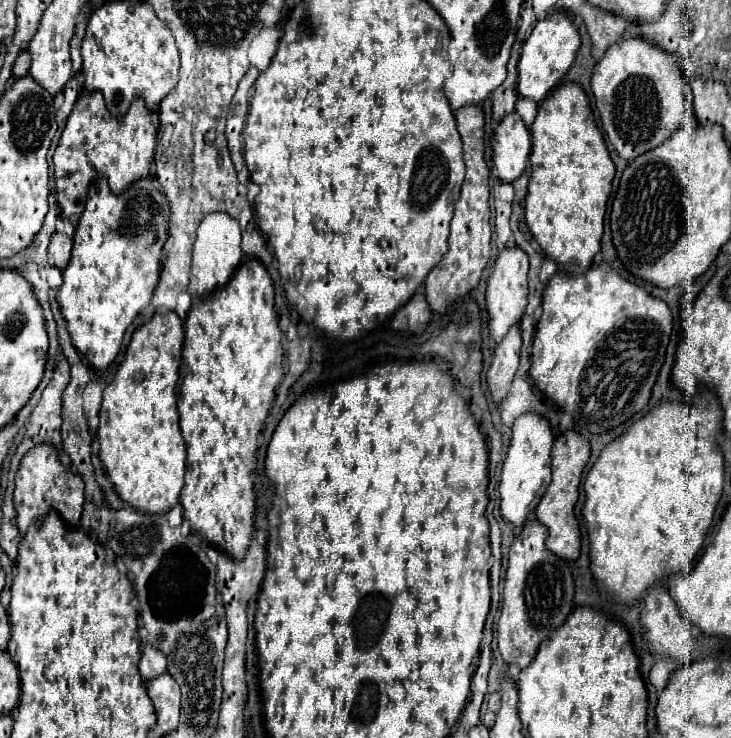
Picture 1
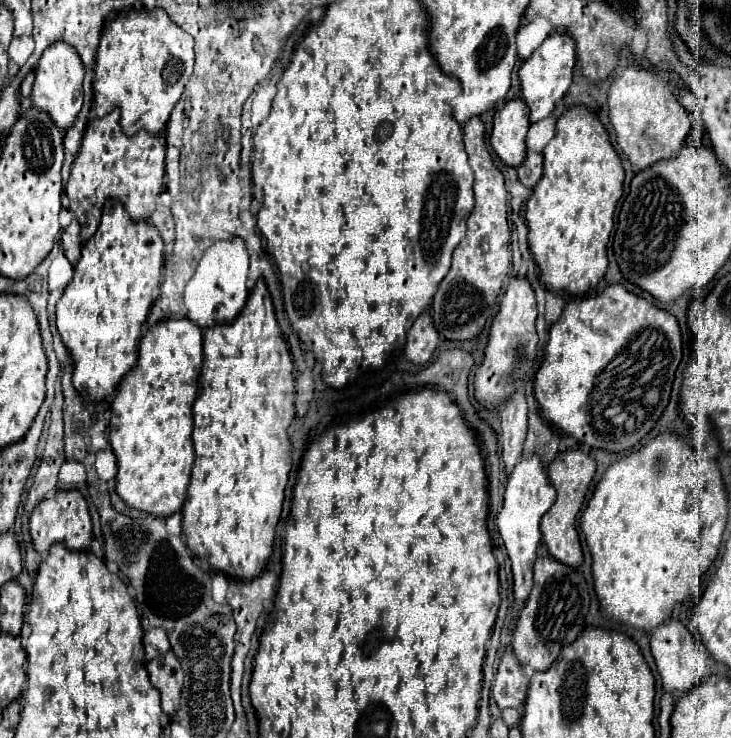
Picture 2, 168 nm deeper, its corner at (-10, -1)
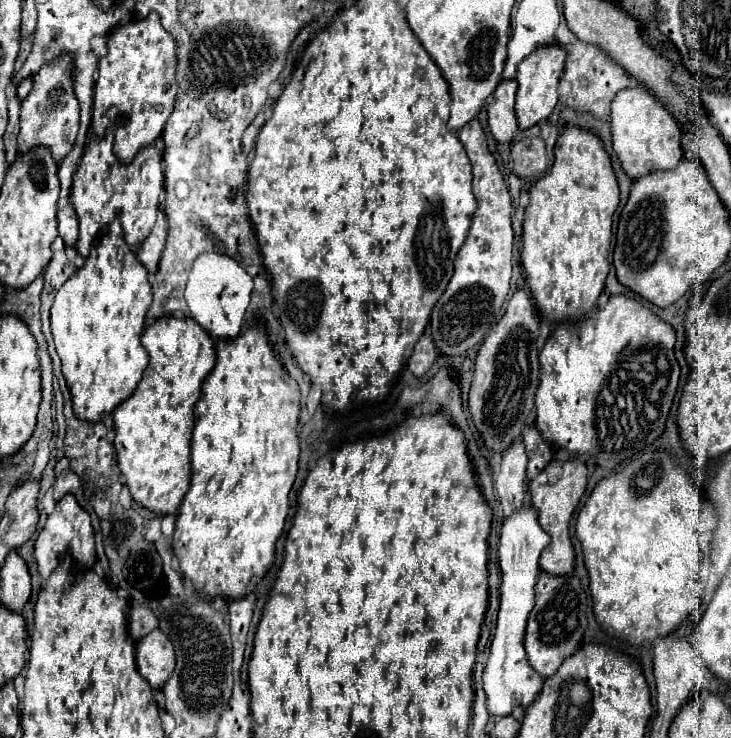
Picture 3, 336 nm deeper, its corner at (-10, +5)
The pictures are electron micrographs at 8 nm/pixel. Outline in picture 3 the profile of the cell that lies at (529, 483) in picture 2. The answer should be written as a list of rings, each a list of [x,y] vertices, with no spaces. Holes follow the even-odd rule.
[[[525,504],[521,510],[513,512],[505,520],[499,542],[499,568],[501,568],[501,598],[499,614],[495,624],[495,636],[489,650],[489,660],[483,672],[483,690],[487,696],[489,716],[503,718],[513,712],[515,706],[527,708],[543,688],[543,676],[531,668],[523,648],[523,636],[527,626],[527,616],[535,606],[535,582],[539,576],[539,554],[549,544],[549,536],[541,530],[537,522],[537,512],[531,504]]]

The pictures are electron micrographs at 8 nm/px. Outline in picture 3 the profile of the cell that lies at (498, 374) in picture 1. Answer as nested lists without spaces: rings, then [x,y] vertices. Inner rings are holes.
[[[515,440],[505,452],[501,462],[501,474],[495,480],[495,490],[503,506],[503,516],[523,508],[525,504],[525,474],[527,474],[527,454],[521,440]]]

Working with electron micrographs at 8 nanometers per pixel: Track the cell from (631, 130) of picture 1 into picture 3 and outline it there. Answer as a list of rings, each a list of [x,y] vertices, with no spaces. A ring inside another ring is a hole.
[[[629,88],[621,90],[611,106],[611,140],[613,150],[621,162],[623,172],[637,180],[655,170],[671,170],[683,158],[681,150],[681,126],[673,120],[673,116],[651,96],[645,88]]]

